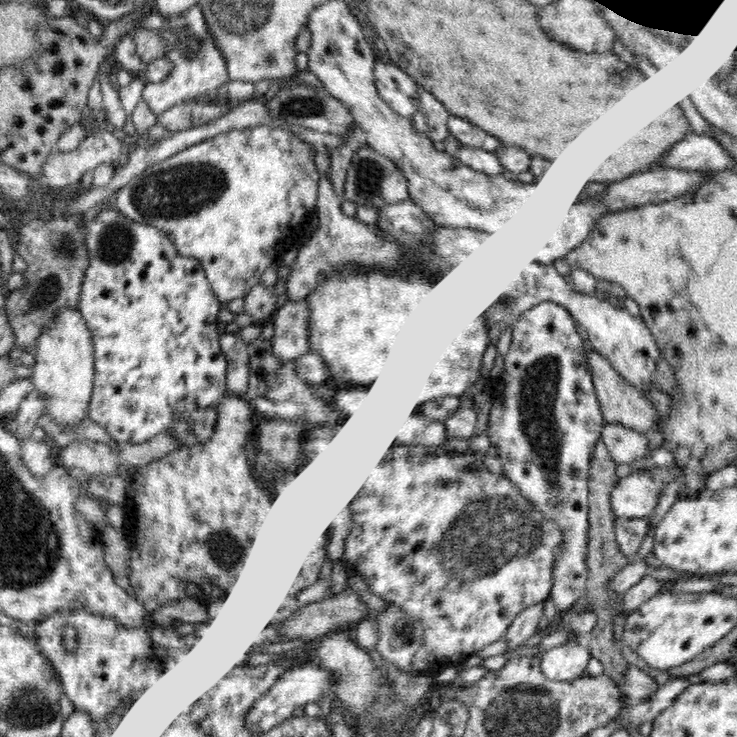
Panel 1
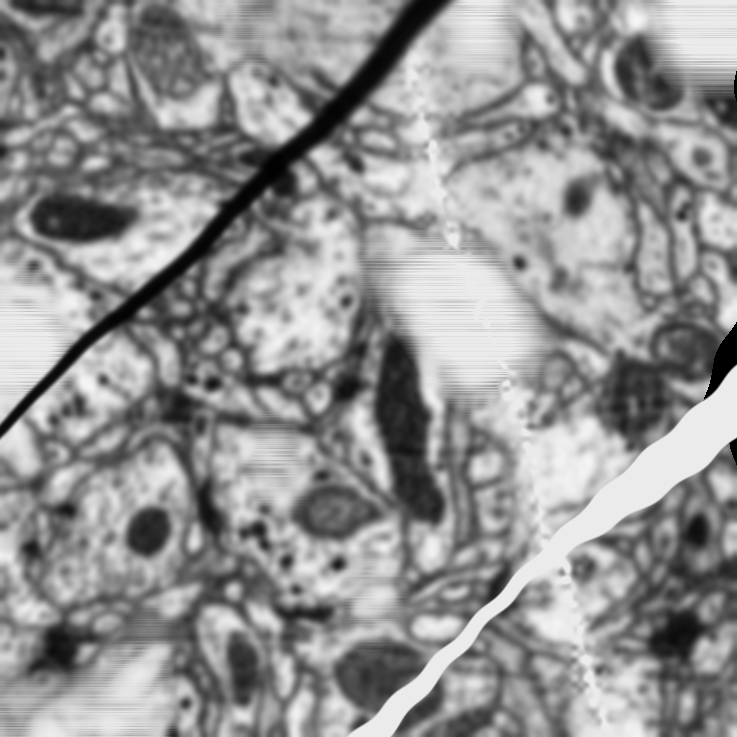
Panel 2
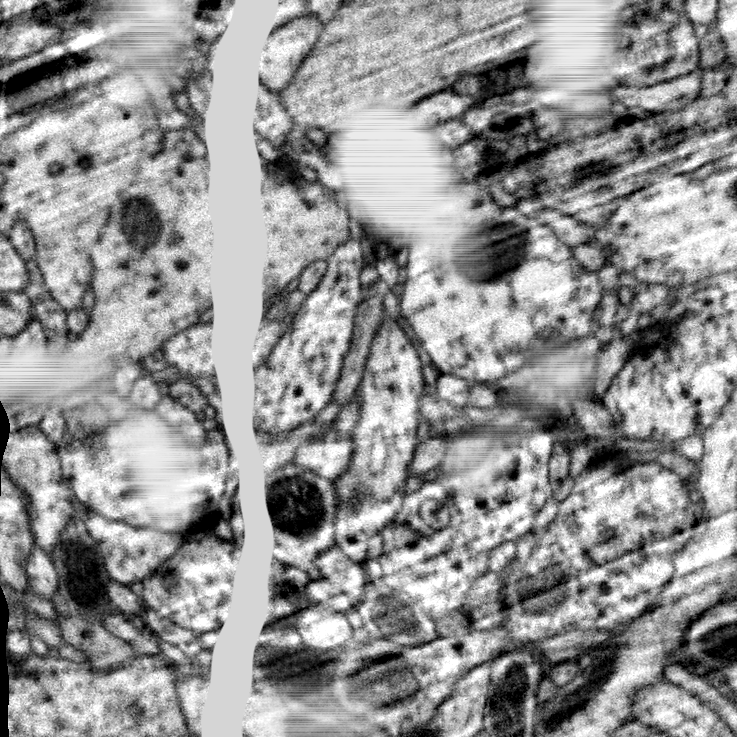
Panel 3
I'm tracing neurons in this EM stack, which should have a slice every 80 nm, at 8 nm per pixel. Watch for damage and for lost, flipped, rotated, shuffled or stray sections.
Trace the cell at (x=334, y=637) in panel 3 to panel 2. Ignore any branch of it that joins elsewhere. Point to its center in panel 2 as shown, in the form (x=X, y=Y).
(x=437, y=627)

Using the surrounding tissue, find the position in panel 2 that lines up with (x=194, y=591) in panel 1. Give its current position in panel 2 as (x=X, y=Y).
(x=111, y=575)

